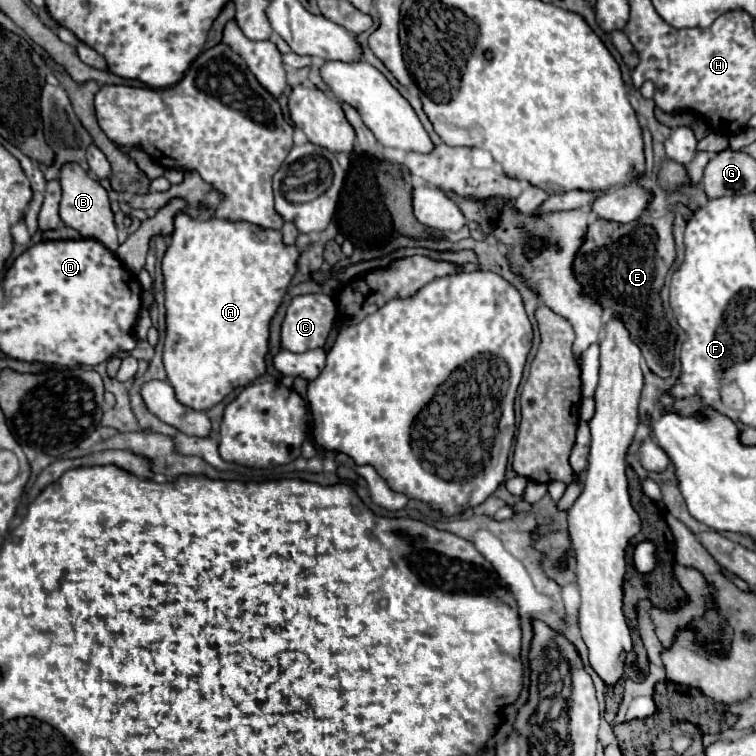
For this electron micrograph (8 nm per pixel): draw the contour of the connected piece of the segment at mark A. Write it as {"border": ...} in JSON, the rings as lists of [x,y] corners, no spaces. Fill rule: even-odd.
{"border":[[[186,211],[176,213],[174,231],[162,259],[168,325],[164,341],[164,367],[168,383],[174,387],[182,405],[208,411],[236,387],[250,385],[266,371],[264,357],[268,353],[268,325],[296,271],[298,255],[300,251],[294,245],[286,247],[282,243],[280,231],[218,217],[198,221],[198,215],[190,215]]]}

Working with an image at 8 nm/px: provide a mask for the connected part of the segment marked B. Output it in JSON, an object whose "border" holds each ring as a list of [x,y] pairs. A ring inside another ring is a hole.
{"border":[[[66,163],[60,169],[60,185],[62,185],[62,201],[60,201],[60,217],[64,225],[76,229],[82,237],[100,239],[110,251],[118,249],[114,215],[110,211],[110,201],[106,189],[94,181],[78,163]]]}

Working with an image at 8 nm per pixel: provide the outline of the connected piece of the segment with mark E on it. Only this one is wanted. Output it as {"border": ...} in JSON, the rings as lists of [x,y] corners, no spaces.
{"border":[[[672,213],[644,215],[632,223],[612,223],[592,219],[584,235],[584,243],[574,257],[574,277],[582,287],[582,295],[590,295],[602,309],[610,309],[626,325],[630,339],[640,347],[648,369],[668,379],[676,363],[676,329],[664,319],[660,291],[668,269],[676,261],[672,237]]]}

